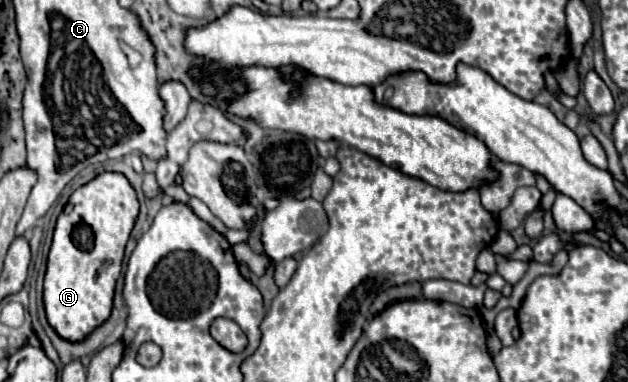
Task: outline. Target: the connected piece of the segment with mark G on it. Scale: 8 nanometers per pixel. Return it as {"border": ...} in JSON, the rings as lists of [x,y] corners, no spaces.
{"border":[[[104,172],[80,186],[58,216],[44,278],[44,308],[50,326],[64,340],[82,342],[108,320],[124,248],[136,218],[136,192],[126,176],[116,172]]]}

